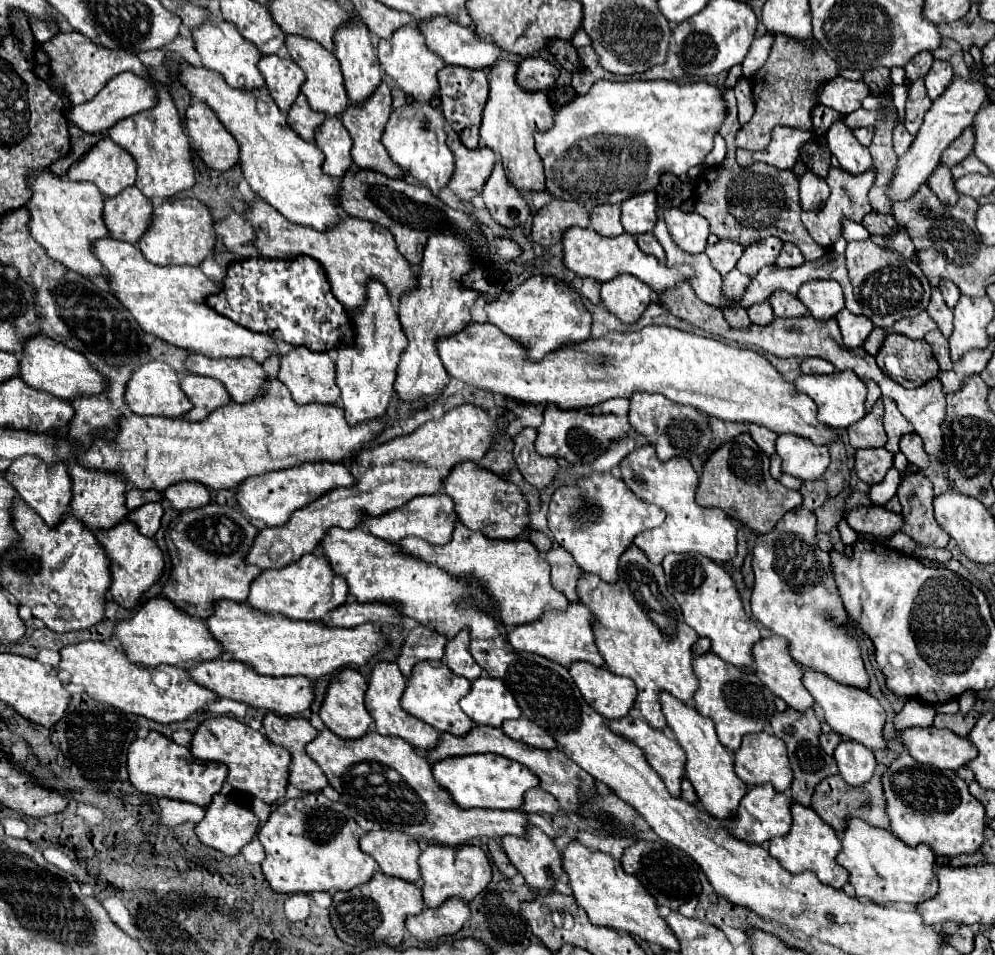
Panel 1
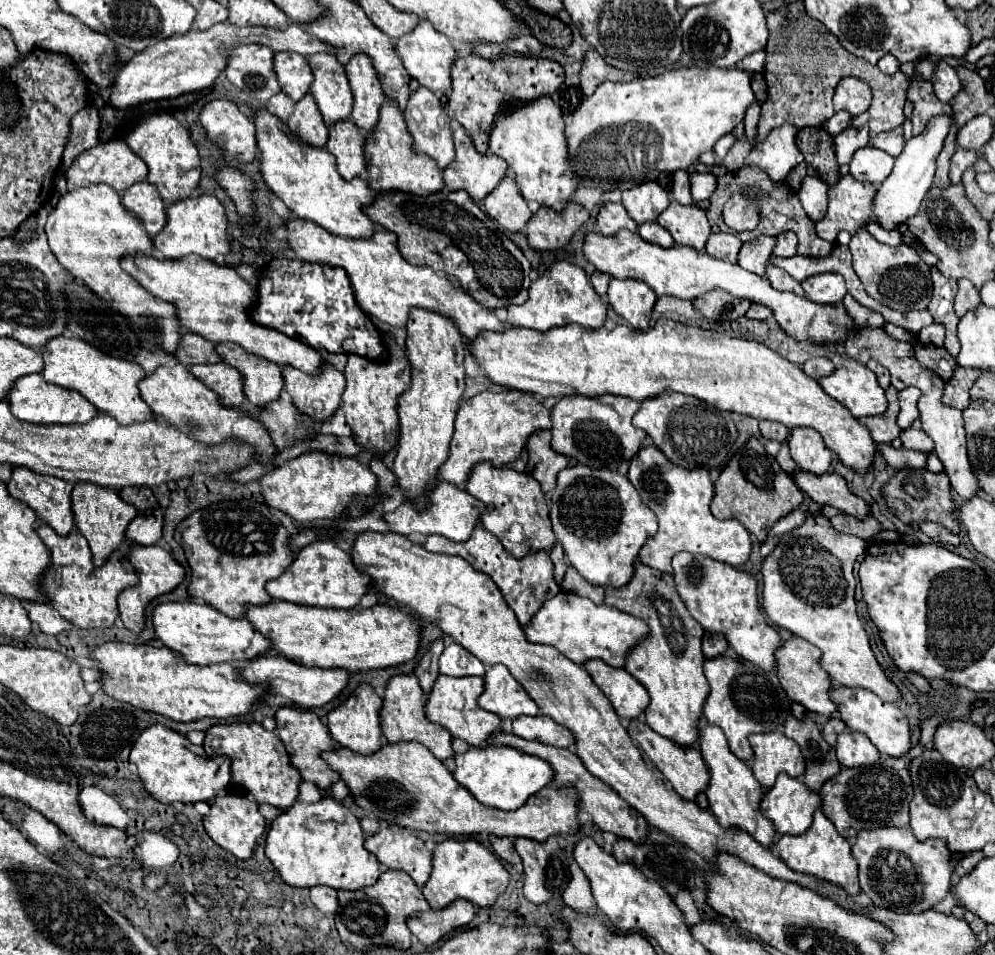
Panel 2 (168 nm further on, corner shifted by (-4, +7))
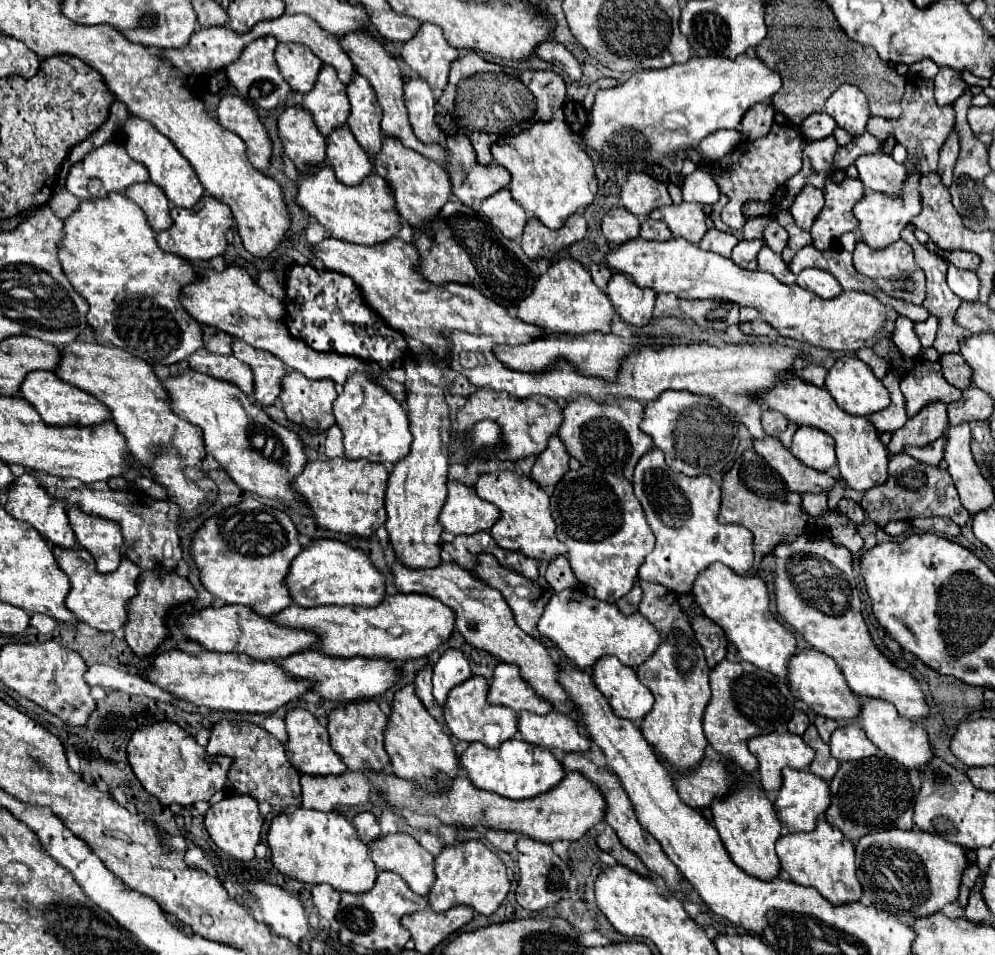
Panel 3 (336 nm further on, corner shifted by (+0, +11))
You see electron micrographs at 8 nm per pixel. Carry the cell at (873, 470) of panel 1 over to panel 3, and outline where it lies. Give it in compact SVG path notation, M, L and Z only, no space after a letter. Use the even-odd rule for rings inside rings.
M942 435L940 439L936 439L934 443L926 445L926 447L906 447L906 453L912 455L914 459L922 461L922 463L930 463L930 465L938 465L944 457L944 447L946 447L946 435Z

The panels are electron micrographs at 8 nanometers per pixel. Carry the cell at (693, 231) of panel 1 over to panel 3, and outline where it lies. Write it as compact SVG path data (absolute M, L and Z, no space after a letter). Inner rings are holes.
M684 201L680 205L658 207L650 215L650 219L664 221L674 237L684 237L690 243L698 243L706 233L706 225L704 225L706 215L702 211L702 205L698 203Z

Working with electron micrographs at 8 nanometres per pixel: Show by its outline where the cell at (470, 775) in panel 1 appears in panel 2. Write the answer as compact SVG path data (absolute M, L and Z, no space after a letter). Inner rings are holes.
M470 747L462 755L454 755L456 769L454 769L454 779L462 787L466 787L482 805L502 809L502 811L514 811L522 807L530 795L538 793L544 785L552 781L554 771L548 767L546 761L540 757L528 755L524 751L518 751L514 747Z

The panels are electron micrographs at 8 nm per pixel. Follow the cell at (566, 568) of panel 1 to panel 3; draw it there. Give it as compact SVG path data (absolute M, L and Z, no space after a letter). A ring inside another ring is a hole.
M636 583L636 585L630 589L628 595L624 595L622 599L616 601L616 605L618 605L618 609L620 609L624 615L632 615L632 613L638 611L640 601L642 601L642 589L640 589L640 585Z

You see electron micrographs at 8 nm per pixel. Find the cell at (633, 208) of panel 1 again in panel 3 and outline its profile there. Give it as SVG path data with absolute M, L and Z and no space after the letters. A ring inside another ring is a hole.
M630 173L622 185L620 199L626 211L638 217L648 217L654 209L672 203L666 185L646 173Z

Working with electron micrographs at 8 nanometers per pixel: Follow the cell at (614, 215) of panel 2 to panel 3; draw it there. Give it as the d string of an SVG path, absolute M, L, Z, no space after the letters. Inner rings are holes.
M616 207L608 211L602 221L602 233L612 245L622 245L640 235L640 219L628 213L624 207Z

